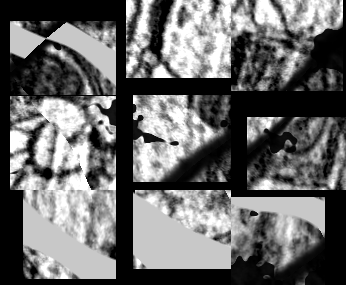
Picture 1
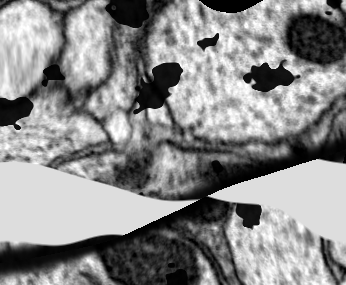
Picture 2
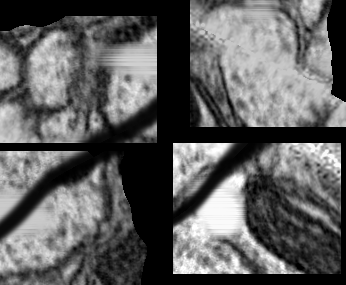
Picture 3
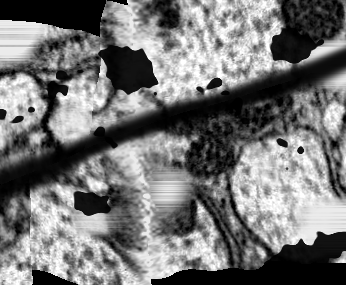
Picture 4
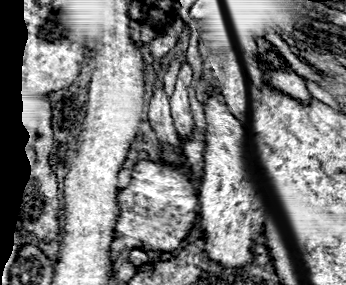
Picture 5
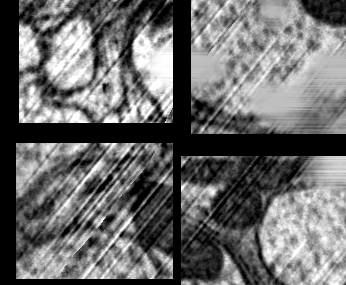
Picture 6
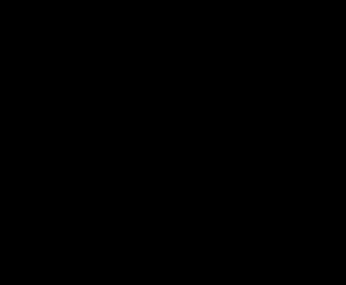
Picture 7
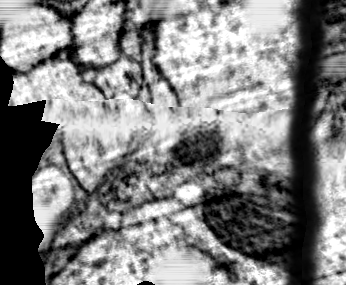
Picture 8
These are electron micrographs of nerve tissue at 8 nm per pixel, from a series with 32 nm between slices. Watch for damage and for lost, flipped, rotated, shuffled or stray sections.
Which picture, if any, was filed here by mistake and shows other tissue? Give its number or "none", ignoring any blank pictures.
5

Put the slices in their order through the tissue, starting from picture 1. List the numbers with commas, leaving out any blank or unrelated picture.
1, 3, 8, 2, 4, 6

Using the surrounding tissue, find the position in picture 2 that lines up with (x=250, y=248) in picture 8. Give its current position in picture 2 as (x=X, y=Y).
(x=138, y=280)

